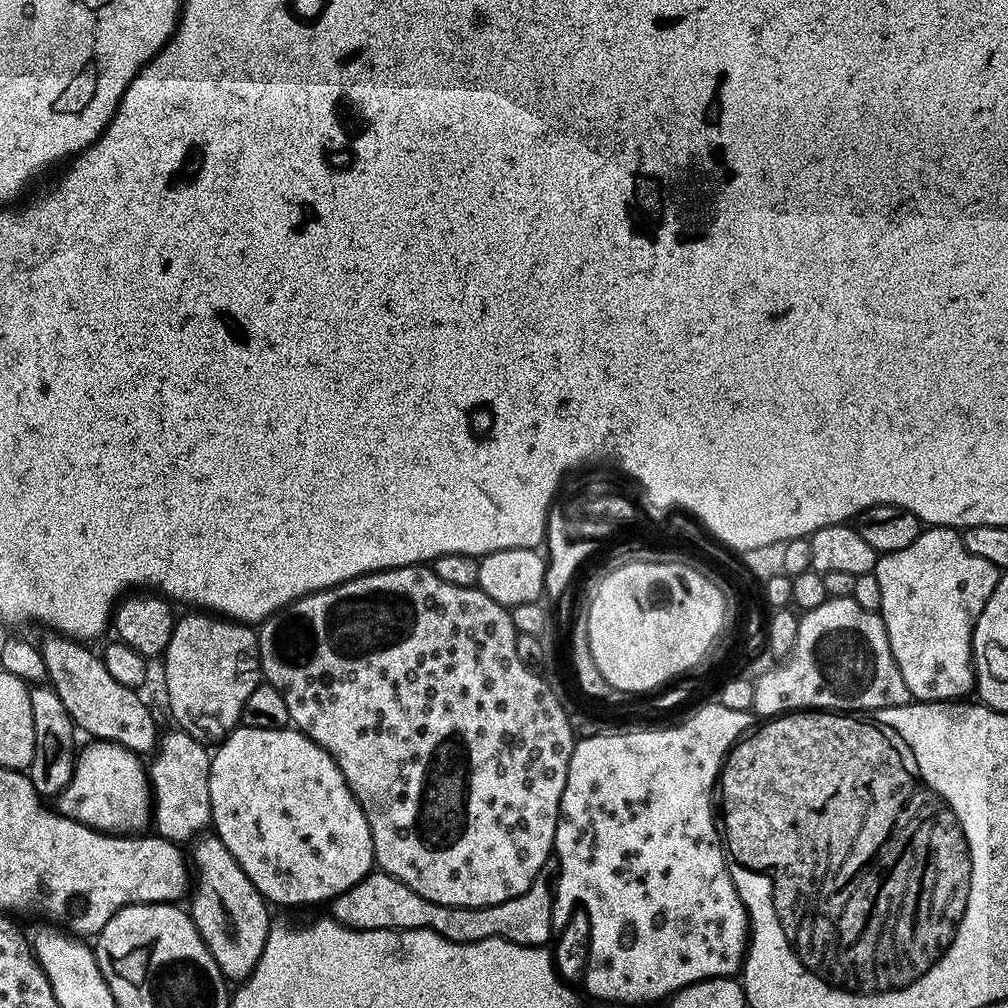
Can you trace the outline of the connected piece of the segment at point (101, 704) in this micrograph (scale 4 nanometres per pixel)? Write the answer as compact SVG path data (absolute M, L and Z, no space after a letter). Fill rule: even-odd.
M48 634L44 644L39 645L48 671L47 683L56 691L58 698L62 698L62 706L66 706L66 714L70 714L73 724L81 733L89 732L96 740L110 740L137 754L155 753L158 745L156 720L152 717L151 710L144 705L144 700L140 697L141 693L135 688L122 686L122 682L118 682L111 676L110 670L106 670L103 659L97 653L95 656L88 648L91 647L87 643L59 634Z

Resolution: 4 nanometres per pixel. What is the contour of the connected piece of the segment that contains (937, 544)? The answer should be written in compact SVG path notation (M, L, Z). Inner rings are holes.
M928 526L914 542L910 542L910 546L883 553L877 559L874 571L882 590L880 617L884 619L890 650L898 662L898 670L902 670L912 700L960 702L971 697L976 686L976 669L971 665L974 626L990 594L994 594L994 586L998 586L1001 569L986 562L986 558L978 558L978 554L970 554L957 529Z

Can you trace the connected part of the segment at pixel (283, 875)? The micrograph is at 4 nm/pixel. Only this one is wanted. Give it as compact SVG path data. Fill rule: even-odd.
M294 726L235 727L211 753L209 796L214 835L230 850L246 878L254 882L269 905L327 905L373 871L374 838L362 806L354 798L332 755Z

